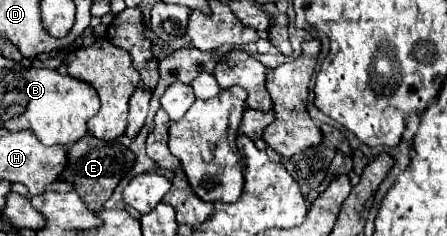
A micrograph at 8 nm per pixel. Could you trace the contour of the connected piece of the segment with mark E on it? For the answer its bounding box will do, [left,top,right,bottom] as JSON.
[59,134,135,212]

